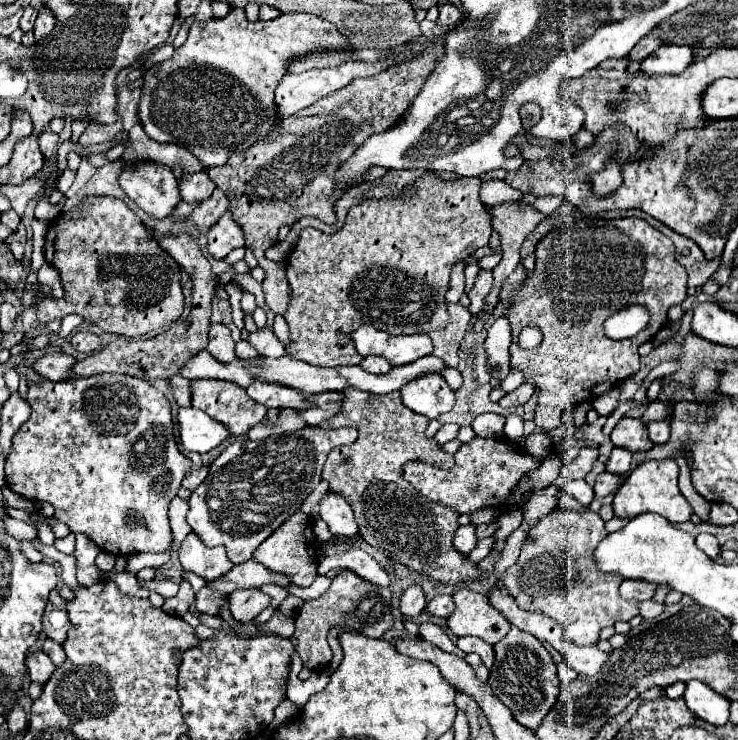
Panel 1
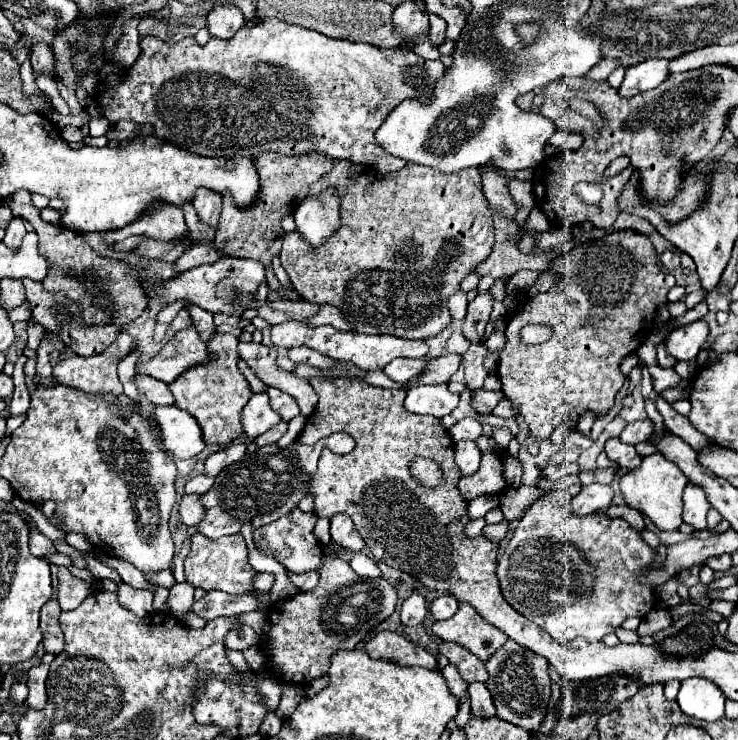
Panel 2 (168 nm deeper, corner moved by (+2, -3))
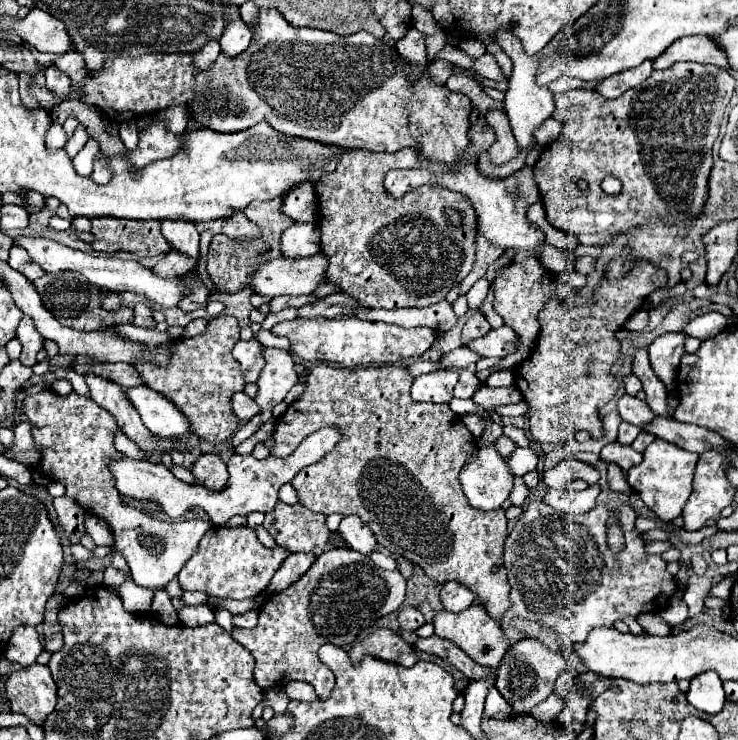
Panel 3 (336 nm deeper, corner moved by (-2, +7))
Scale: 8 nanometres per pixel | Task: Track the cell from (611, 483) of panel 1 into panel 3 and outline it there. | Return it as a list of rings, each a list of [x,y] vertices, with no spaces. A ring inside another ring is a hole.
[[[593,484],[583,492],[573,490],[549,490],[543,496],[543,502],[555,510],[567,512],[567,514],[585,514],[595,508],[595,498],[599,496],[599,486]]]

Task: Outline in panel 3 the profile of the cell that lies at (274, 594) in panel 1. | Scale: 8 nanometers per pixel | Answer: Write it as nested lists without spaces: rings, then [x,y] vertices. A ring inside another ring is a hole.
[[[201,604],[201,606],[185,606],[181,612],[179,612],[179,618],[183,622],[183,626],[189,626],[189,628],[195,628],[199,624],[209,624],[213,622],[213,612],[207,604]]]

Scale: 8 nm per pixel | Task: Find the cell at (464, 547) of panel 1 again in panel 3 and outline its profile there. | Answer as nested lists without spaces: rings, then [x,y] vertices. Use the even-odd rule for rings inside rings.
[[[479,444],[475,454],[471,454],[463,466],[459,480],[471,506],[479,510],[495,510],[509,498],[515,476],[493,446]]]

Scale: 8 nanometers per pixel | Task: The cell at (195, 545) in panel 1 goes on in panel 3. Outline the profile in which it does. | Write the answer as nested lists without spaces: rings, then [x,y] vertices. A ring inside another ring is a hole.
[[[213,526],[201,538],[197,554],[193,554],[187,566],[179,572],[179,584],[183,590],[201,590],[209,596],[219,596],[219,598],[235,598],[235,600],[253,598],[269,586],[273,574],[279,570],[279,566],[287,556],[289,552],[283,546],[265,548],[249,526],[239,526],[239,528]]]

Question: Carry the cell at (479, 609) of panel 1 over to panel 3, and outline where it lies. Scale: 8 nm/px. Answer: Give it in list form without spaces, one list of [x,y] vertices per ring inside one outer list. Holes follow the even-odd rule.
[[[471,604],[467,610],[459,612],[459,614],[441,610],[433,622],[435,622],[435,634],[453,642],[473,662],[477,662],[481,666],[497,666],[507,652],[507,642],[503,642],[503,632],[499,630],[499,624],[493,618],[489,618],[489,614],[477,604]]]

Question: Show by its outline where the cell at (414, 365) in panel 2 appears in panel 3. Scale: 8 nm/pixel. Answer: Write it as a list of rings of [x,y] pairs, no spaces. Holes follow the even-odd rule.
[[[457,348],[449,354],[445,354],[439,362],[443,368],[467,368],[469,364],[475,364],[479,360],[481,360],[481,356],[471,352],[469,348]]]

